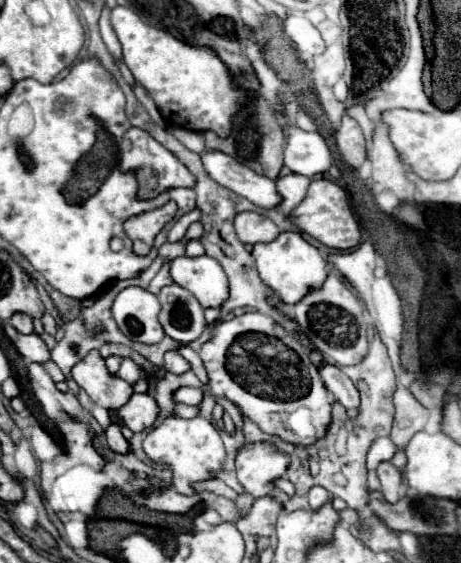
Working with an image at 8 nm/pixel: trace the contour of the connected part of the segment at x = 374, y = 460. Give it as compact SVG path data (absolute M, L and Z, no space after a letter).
M381 437L381 439L375 439L371 449L369 449L369 455L367 455L367 469L369 469L369 491L375 491L377 489L377 465L381 461L391 461L393 455L397 453L397 445L389 439L389 437Z

